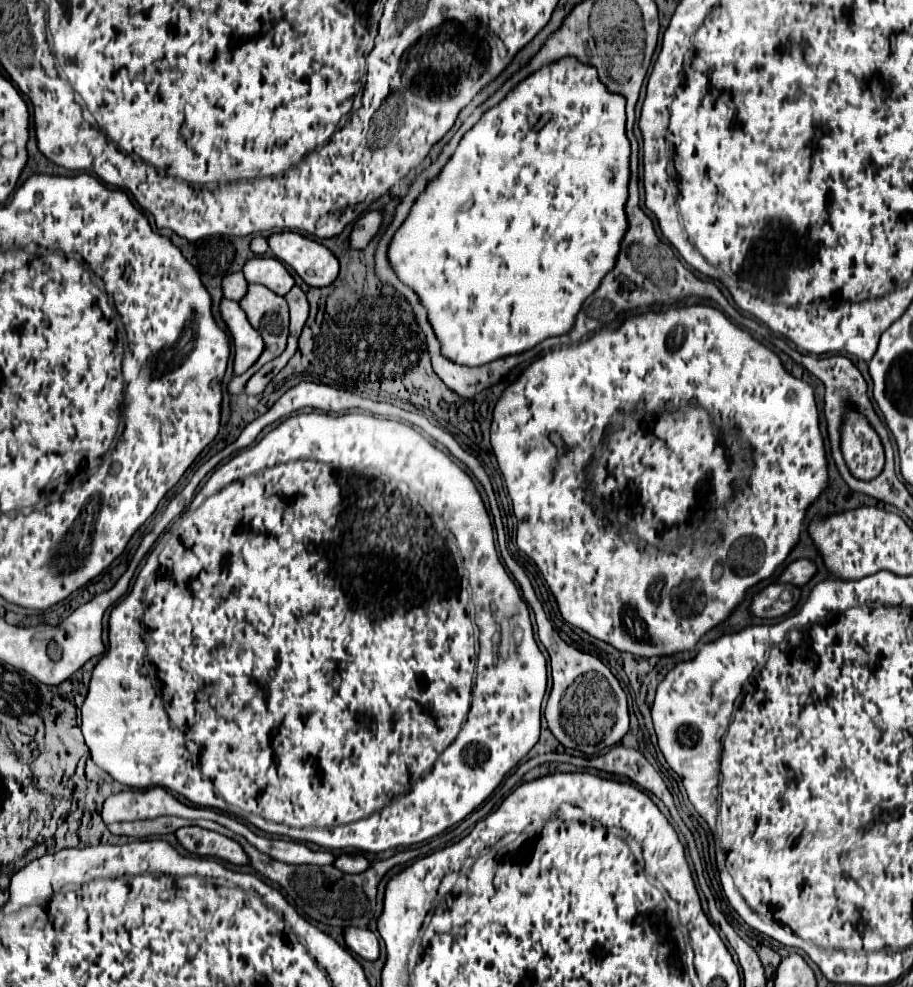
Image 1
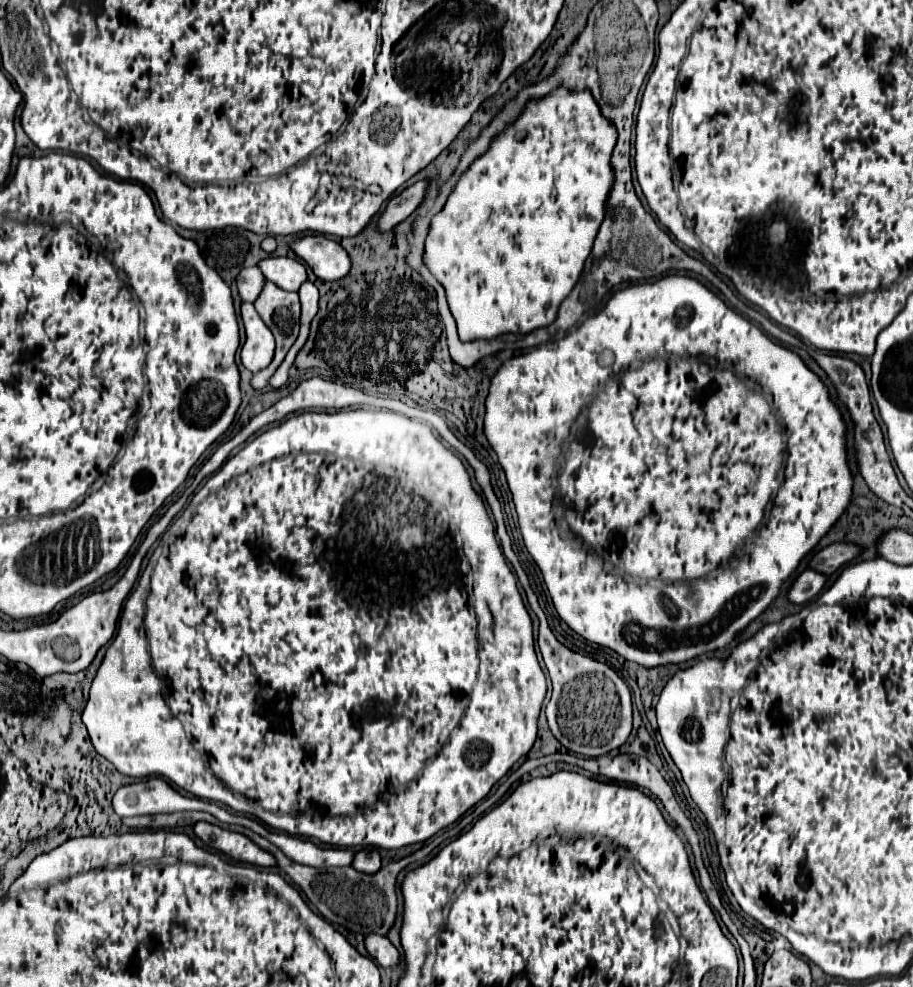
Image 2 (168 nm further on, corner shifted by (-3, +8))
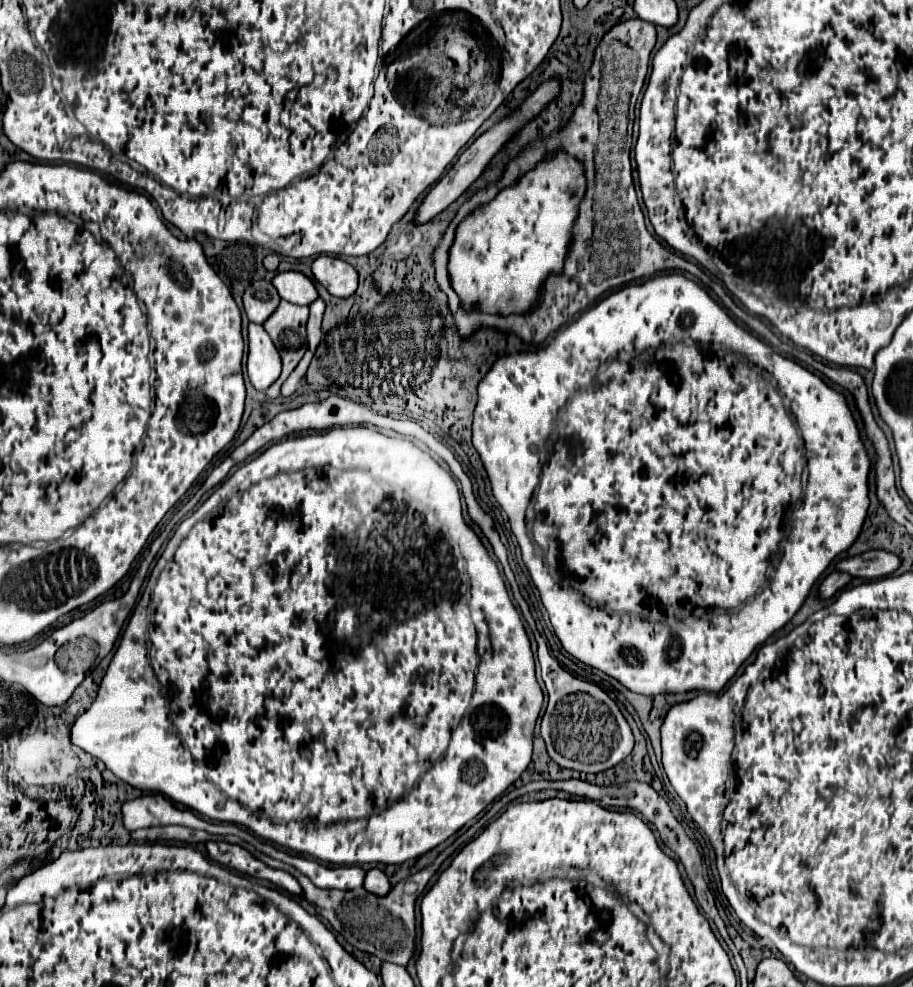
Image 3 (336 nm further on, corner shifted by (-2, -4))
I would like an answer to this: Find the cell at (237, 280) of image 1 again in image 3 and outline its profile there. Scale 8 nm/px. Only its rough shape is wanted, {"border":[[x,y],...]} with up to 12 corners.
{"border":[[266,279],[254,281],[242,295],[250,321],[264,323],[280,303]]}

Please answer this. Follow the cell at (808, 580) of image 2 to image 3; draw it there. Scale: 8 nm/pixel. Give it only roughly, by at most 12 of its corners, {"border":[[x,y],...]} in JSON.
{"border":[[830,573],[818,587],[820,599],[830,599],[852,577]]}

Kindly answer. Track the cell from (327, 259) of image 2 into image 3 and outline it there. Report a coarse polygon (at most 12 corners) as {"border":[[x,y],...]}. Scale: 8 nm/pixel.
{"border":[[320,255],[314,279],[334,297],[350,297],[358,273],[338,257]]}

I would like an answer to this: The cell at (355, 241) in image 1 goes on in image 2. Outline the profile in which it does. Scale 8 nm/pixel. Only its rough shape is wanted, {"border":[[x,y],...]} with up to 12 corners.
{"border":[[429,181],[389,199],[379,231],[405,221],[423,203]]}

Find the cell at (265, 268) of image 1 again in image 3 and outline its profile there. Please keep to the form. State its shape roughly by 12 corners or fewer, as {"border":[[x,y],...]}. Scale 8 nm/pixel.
{"border":[[298,271],[272,279],[278,295],[294,305],[318,297],[314,283]]}

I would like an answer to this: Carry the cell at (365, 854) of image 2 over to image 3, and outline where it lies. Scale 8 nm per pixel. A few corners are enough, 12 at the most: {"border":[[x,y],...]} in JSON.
{"border":[[370,869],[364,889],[376,895],[390,891],[388,877],[380,869]]}

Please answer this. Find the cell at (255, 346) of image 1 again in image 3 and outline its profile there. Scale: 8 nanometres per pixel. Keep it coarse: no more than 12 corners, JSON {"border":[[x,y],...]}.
{"border":[[248,325],[248,377],[266,391],[280,355],[262,325]]}

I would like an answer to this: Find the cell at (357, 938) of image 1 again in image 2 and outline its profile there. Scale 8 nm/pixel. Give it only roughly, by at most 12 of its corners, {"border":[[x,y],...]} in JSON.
{"border":[[367,935],[365,947],[381,967],[395,967],[399,951],[387,937]]}

